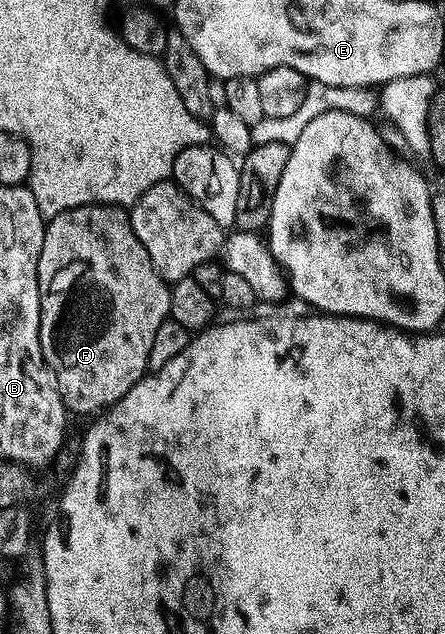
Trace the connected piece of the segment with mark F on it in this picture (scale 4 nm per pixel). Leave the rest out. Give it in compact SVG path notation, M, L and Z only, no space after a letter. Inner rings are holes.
M89 203L76 209L68 209L56 217L46 220L46 232L44 233L44 245L40 249L40 261L38 262L38 288L40 289L40 349L44 361L52 369L52 373L58 382L60 397L64 401L67 412L78 415L90 415L105 412L132 389L147 374L150 363L150 354L154 351L154 342L158 339L158 330L162 327L162 315L164 319L164 281L159 277L157 269L152 261L143 252L140 245L140 237L130 224L130 212L124 207L113 207L111 203Z

